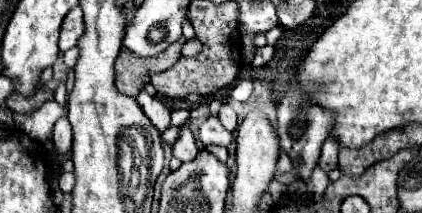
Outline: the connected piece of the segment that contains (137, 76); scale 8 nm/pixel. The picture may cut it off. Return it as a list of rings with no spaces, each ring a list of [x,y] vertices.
[[[180,38],[174,44],[170,44],[166,48],[166,52],[162,52],[160,56],[148,58],[148,60],[136,58],[136,56],[132,56],[132,52],[128,52],[124,48],[114,64],[118,92],[124,96],[130,96],[130,98],[136,98],[144,90],[144,86],[148,84],[152,74],[164,72],[180,58],[180,48],[184,42],[186,42],[186,38]]]

